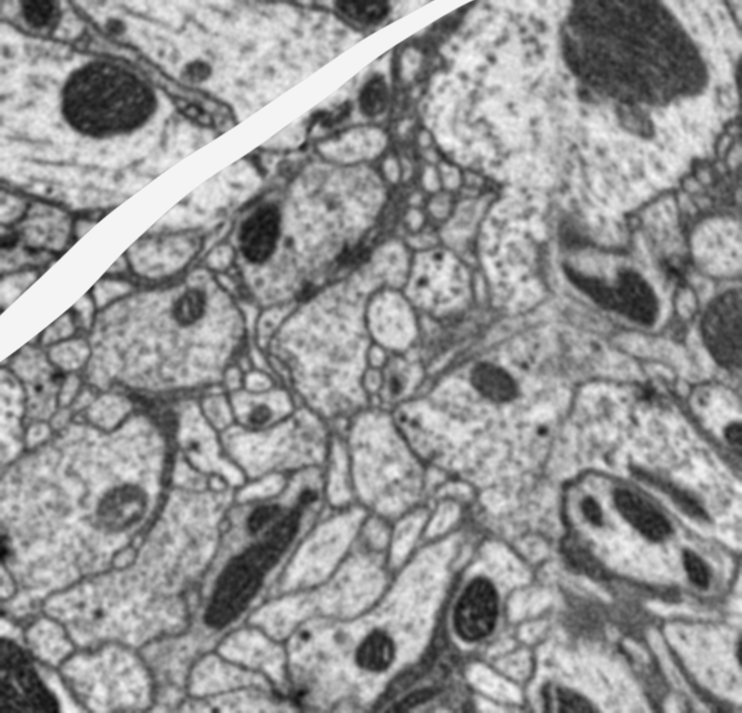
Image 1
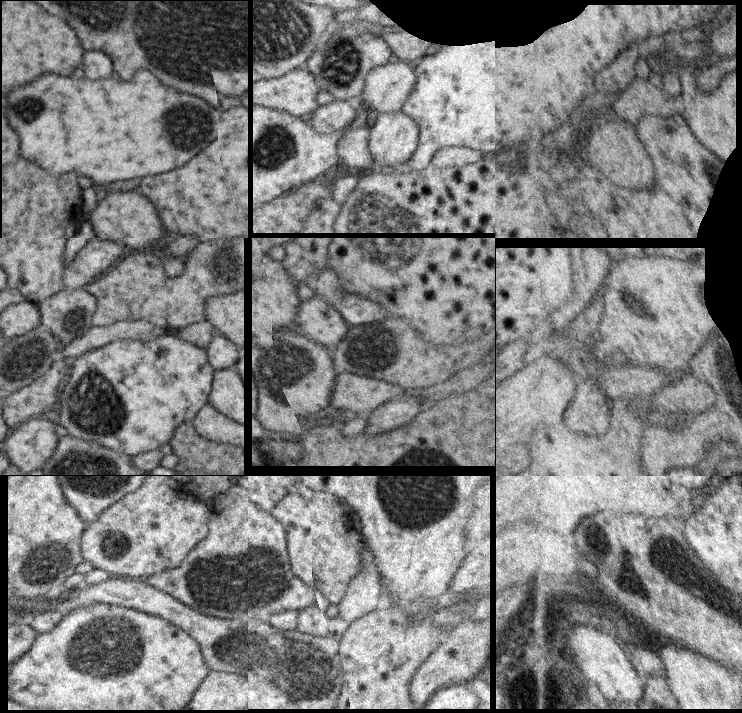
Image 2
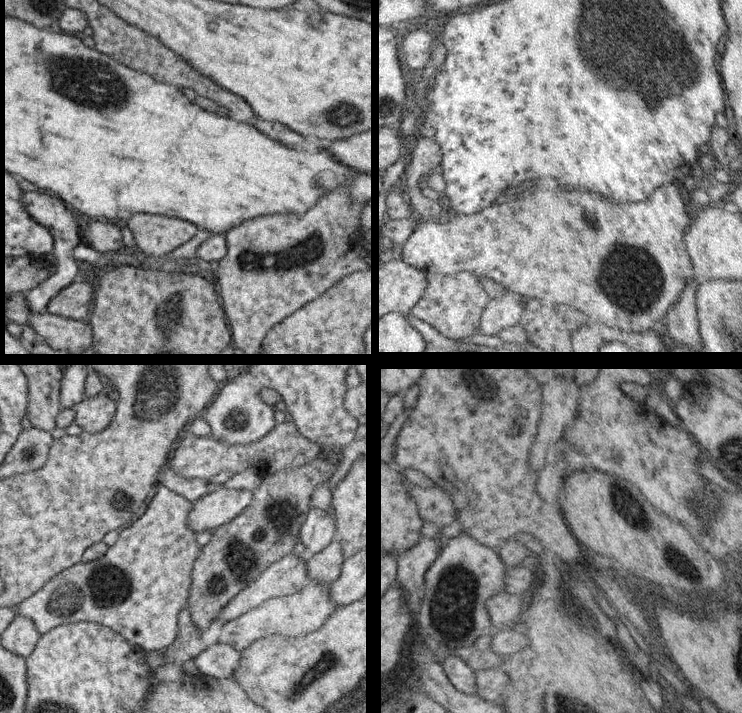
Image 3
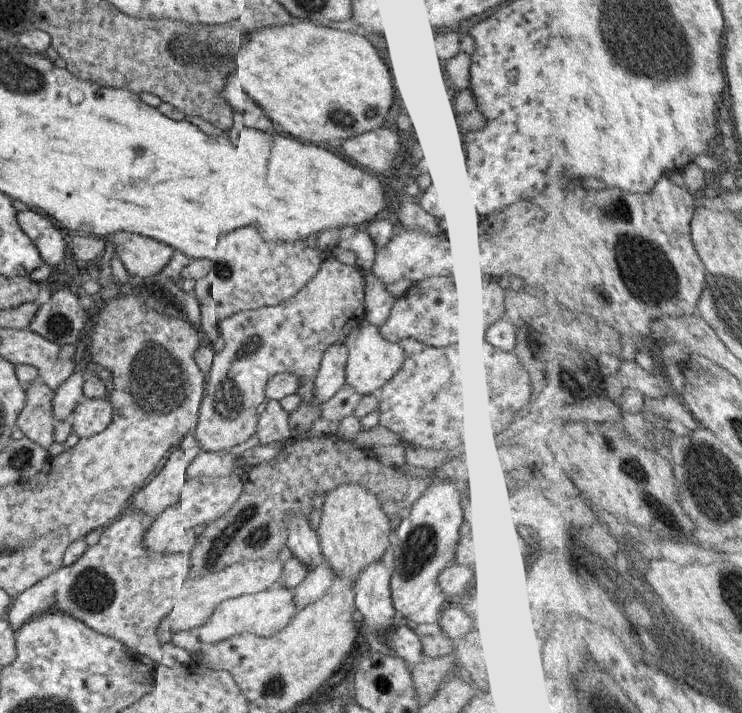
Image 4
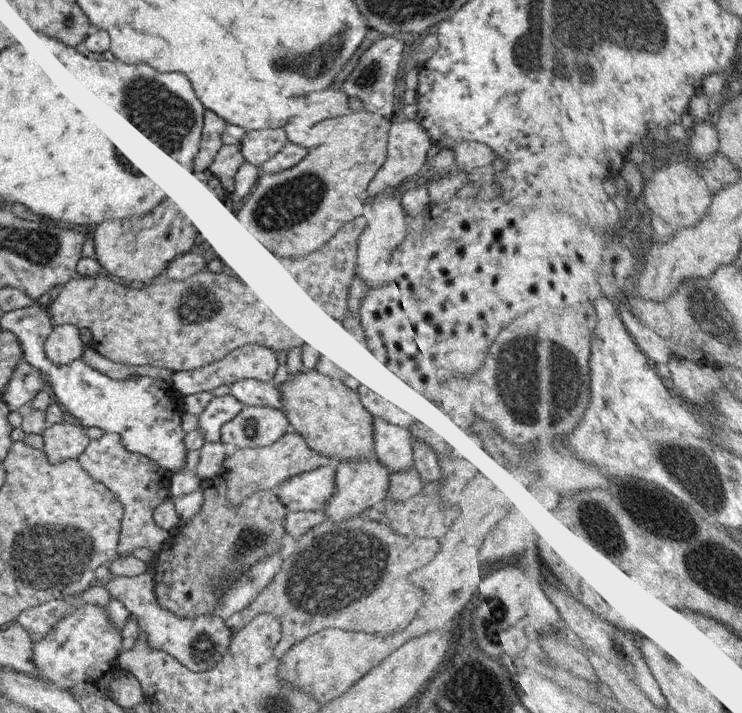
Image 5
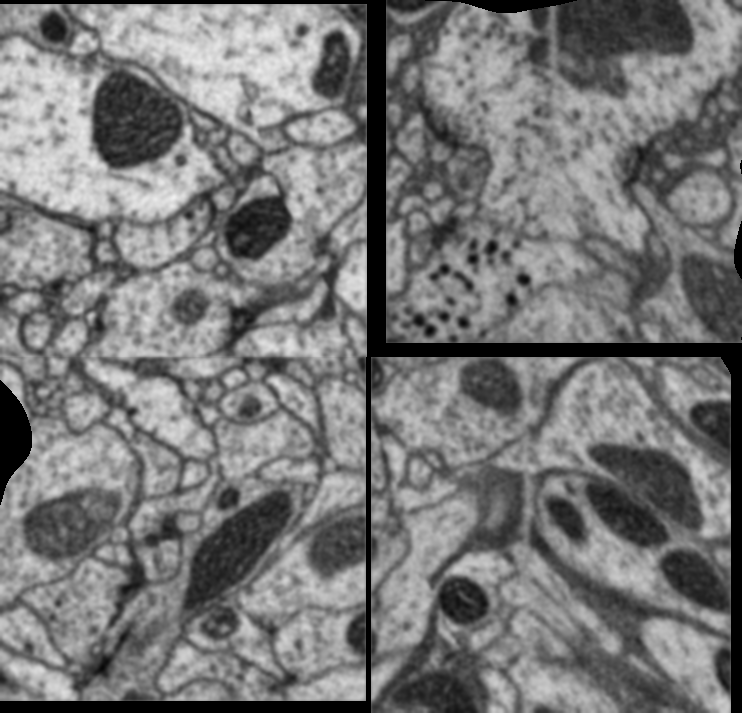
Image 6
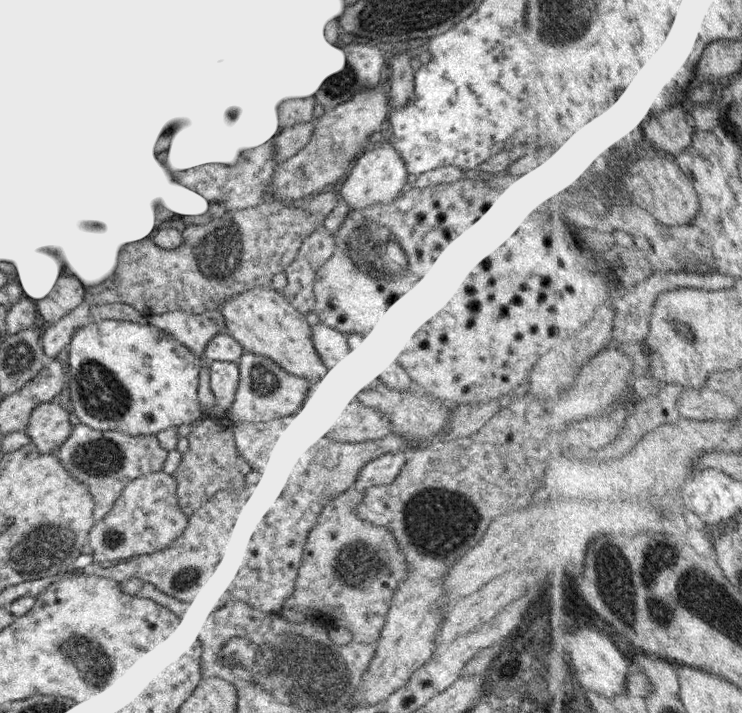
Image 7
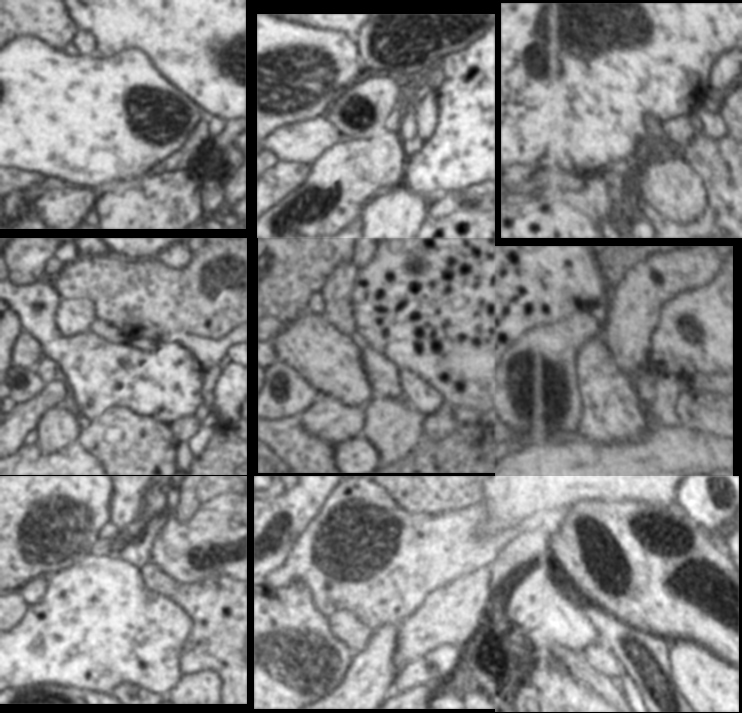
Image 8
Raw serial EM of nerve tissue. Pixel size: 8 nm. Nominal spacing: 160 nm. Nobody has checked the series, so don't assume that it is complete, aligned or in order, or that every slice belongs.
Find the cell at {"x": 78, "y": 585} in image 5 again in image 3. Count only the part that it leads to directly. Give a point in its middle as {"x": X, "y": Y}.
{"x": 164, "y": 330}

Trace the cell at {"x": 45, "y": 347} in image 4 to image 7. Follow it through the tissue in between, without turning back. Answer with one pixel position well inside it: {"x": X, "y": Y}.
{"x": 61, "y": 294}

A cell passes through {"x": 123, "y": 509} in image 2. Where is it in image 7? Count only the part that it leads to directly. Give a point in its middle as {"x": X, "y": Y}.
{"x": 143, "y": 518}

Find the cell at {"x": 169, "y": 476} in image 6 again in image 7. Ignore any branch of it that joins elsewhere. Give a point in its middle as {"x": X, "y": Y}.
{"x": 107, "y": 461}

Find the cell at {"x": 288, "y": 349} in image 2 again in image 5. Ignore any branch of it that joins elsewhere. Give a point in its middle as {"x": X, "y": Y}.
{"x": 255, "y": 427}

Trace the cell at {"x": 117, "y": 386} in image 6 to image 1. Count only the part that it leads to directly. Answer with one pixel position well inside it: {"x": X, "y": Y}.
{"x": 199, "y": 442}

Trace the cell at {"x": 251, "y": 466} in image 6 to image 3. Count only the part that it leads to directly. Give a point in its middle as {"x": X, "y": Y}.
{"x": 197, "y": 458}

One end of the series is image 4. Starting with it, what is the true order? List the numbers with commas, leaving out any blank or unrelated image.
4, 3, 1, 6, 5, 8, 7, 2

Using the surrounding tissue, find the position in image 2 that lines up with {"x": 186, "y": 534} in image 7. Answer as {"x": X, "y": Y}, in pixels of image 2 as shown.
{"x": 201, "y": 544}

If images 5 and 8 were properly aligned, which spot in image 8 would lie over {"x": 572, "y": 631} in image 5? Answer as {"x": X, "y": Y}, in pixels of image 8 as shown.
{"x": 587, "y": 623}

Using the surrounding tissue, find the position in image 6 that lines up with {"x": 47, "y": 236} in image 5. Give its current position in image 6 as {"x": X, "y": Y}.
{"x": 59, "y": 222}

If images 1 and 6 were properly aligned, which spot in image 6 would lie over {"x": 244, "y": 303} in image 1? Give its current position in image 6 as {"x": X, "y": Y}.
{"x": 229, "y": 311}

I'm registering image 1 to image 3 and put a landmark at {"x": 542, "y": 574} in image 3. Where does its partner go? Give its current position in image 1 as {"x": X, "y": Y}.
{"x": 546, "y": 563}

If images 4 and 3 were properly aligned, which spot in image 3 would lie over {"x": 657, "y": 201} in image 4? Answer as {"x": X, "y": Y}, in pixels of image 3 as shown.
{"x": 659, "y": 208}

